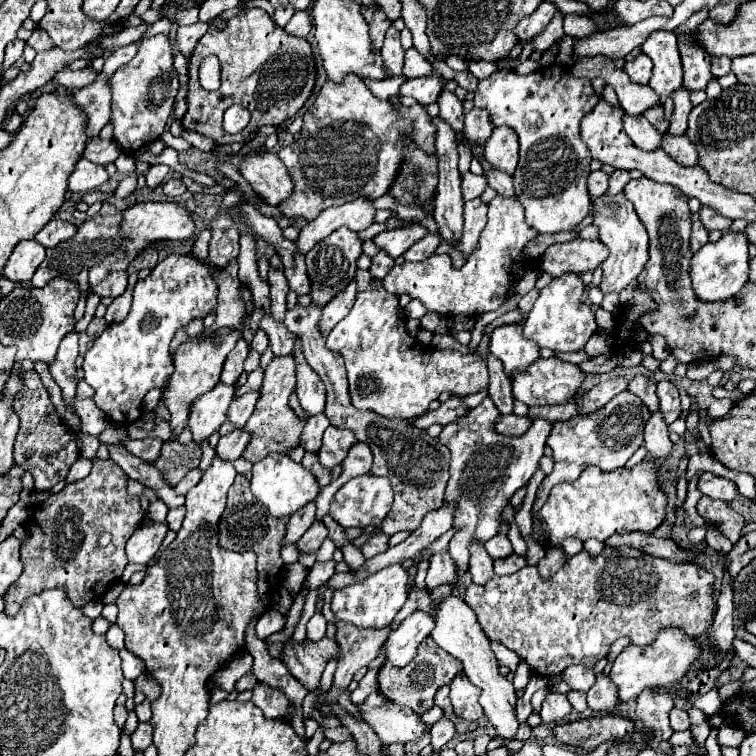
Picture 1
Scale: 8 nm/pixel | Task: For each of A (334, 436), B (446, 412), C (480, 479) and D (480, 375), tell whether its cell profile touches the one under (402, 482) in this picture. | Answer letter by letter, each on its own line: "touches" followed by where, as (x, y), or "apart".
A: touches (347, 429)
B: touches (417, 426)
C: touches (448, 467)
D: touches (348, 387)

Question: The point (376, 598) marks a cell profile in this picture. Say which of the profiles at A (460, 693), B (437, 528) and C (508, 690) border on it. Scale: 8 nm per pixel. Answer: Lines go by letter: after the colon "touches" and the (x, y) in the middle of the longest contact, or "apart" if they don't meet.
A: apart
B: touches (368, 575)
C: touches (403, 605)

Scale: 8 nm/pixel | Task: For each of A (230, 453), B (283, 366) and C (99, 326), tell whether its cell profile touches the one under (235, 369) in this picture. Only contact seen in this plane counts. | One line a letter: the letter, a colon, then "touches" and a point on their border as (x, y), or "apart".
A: apart
B: apart
C: apart

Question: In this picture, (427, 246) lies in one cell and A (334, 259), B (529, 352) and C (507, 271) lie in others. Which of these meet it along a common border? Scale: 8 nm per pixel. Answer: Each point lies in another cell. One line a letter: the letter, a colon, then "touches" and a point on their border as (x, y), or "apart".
A: apart
B: apart
C: touches (420, 260)

